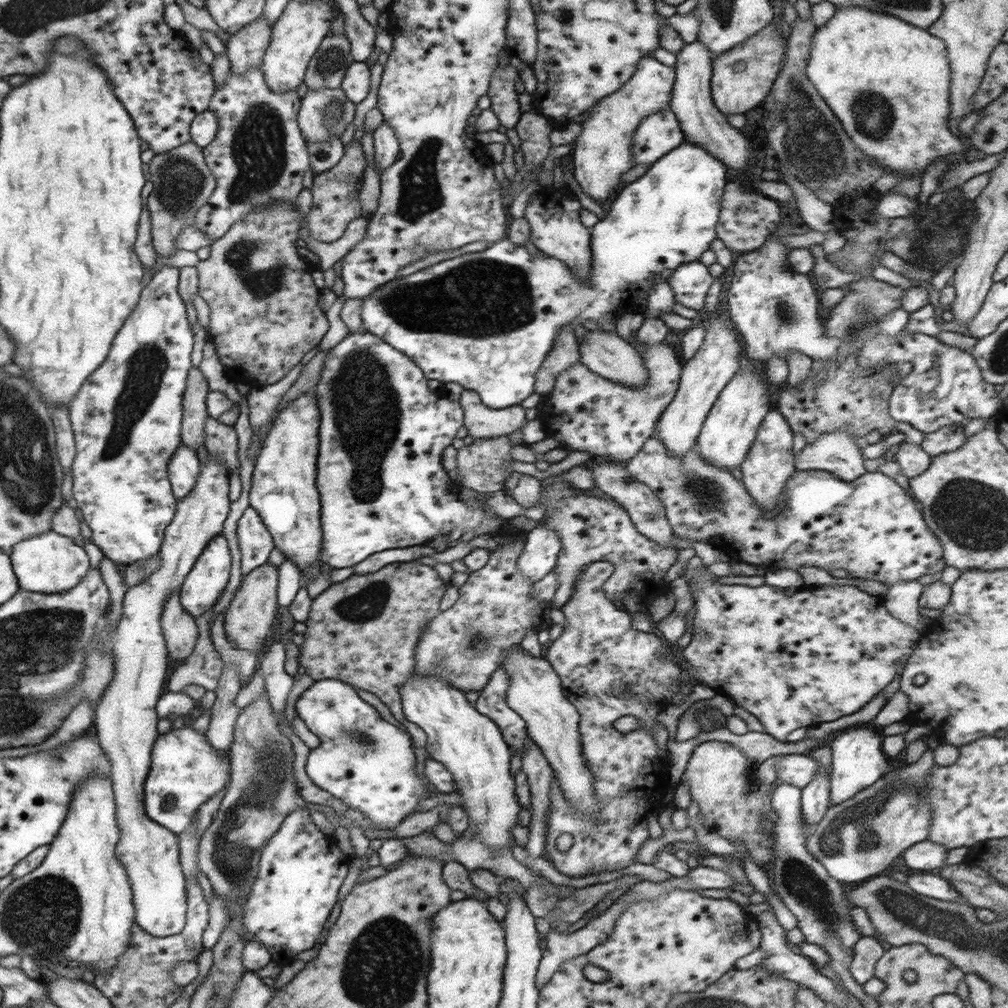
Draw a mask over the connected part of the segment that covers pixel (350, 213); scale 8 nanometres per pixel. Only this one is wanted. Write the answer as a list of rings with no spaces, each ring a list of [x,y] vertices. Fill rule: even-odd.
[[[352,139],[345,147],[343,157],[336,166],[313,176],[311,193],[313,202],[307,213],[307,231],[320,242],[334,242],[346,230],[349,222],[363,216],[360,206],[361,185],[364,184],[366,157],[360,141]]]

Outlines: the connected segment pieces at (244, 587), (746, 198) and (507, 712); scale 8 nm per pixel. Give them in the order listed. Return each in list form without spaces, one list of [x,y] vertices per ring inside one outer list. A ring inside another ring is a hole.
[[[264,563],[249,572],[241,582],[231,603],[225,610],[225,633],[236,649],[251,650],[254,654],[262,648],[264,640],[274,622],[276,612],[277,586],[279,581],[278,567],[271,563]]]
[[[735,182],[725,185],[721,205],[716,225],[717,238],[734,253],[750,253],[760,248],[770,236],[776,234],[776,228],[782,222],[782,215],[775,199],[760,191],[746,192]]]
[[[500,666],[492,673],[488,684],[481,690],[474,708],[493,720],[498,725],[506,744],[522,756],[526,752],[526,744],[530,736],[525,720],[506,704],[508,685],[508,673],[503,666]]]

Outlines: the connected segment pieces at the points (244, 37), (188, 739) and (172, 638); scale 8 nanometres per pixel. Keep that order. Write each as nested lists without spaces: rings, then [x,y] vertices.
[[[262,16],[230,35],[226,52],[232,73],[241,75],[249,68],[260,66],[271,41],[271,27]]]
[[[192,725],[159,734],[152,750],[151,770],[145,781],[146,816],[176,835],[182,834],[196,810],[225,790],[231,775],[229,755],[218,754]]]
[[[178,589],[167,596],[159,623],[169,655],[182,662],[192,654],[196,646],[198,629],[195,618],[184,610],[179,598]]]

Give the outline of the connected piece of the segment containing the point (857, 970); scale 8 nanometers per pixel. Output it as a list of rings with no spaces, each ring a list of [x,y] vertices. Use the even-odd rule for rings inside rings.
[[[877,936],[862,937],[853,944],[853,959],[849,969],[858,984],[862,985],[875,977],[875,964],[884,951],[882,940]]]

